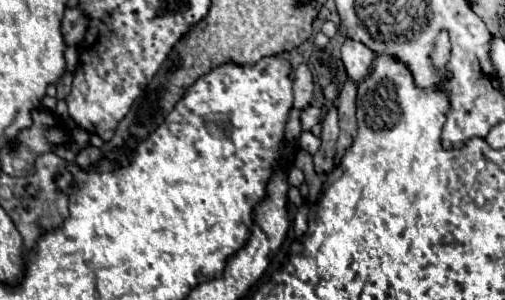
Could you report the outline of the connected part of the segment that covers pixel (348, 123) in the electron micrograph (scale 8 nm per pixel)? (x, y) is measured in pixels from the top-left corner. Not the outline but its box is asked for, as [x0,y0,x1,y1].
[336,78,356,162]

